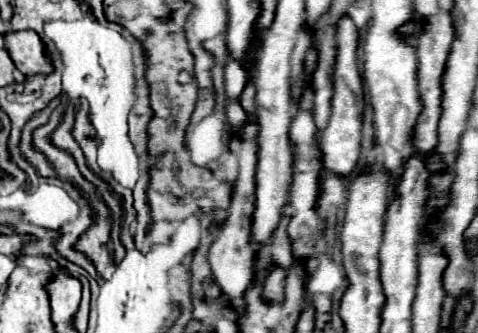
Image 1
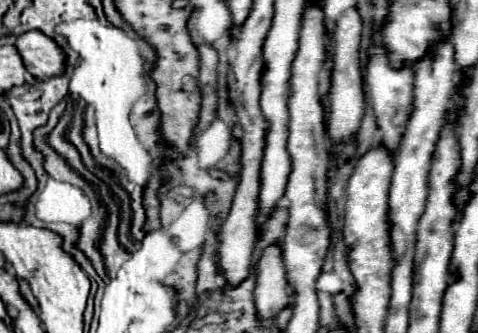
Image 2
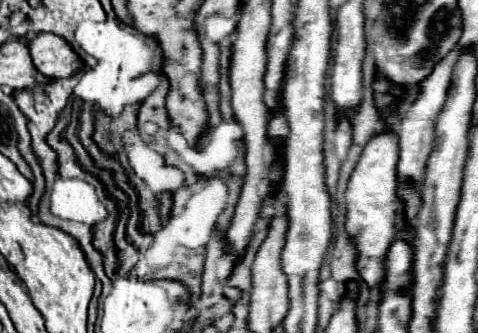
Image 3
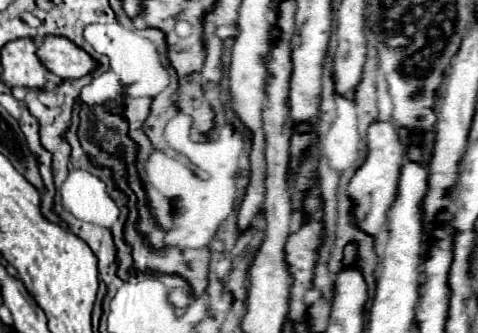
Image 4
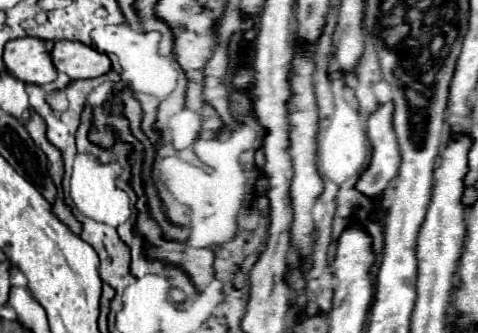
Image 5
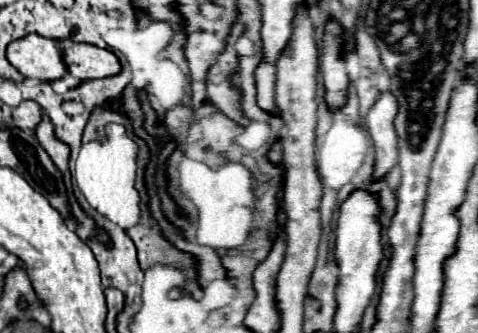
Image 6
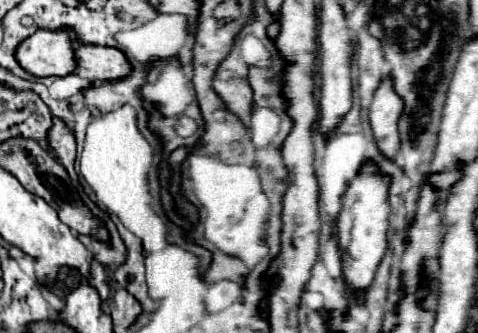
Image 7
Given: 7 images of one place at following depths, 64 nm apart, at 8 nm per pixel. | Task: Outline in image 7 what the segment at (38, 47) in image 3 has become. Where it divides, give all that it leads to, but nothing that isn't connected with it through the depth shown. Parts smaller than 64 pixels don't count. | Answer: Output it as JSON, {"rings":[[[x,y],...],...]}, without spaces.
{"rings":[[[76,46],[76,74],[90,82],[112,82],[126,78],[132,72],[132,64],[126,54],[110,46]]]}

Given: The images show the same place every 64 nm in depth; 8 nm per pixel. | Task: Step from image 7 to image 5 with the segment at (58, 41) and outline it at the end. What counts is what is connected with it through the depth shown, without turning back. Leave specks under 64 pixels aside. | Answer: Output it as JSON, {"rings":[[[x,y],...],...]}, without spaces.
{"rings":[[[16,38],[4,46],[4,64],[10,74],[22,82],[48,84],[54,82],[58,70],[52,62],[50,46],[40,38]]]}

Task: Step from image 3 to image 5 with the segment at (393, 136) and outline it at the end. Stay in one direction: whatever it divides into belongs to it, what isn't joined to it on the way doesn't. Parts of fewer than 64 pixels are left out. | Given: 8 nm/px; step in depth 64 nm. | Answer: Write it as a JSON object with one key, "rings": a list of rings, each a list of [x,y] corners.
{"rings":[[[384,102],[368,116],[368,138],[374,152],[370,166],[362,172],[356,184],[356,188],[368,196],[380,196],[400,166],[400,150],[392,128],[392,112],[394,104]]]}

